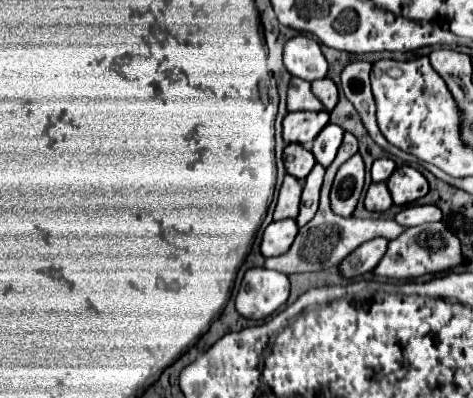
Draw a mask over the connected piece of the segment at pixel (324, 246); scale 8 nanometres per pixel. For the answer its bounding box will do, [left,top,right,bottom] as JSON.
[265,174,405,274]

